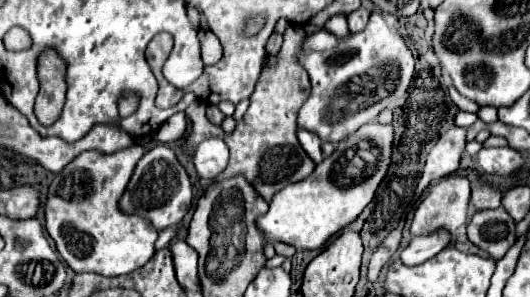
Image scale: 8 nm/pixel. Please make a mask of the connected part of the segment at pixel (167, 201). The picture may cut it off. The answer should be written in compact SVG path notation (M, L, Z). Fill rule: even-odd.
M157 145L147 151L135 167L135 173L123 193L121 207L127 213L135 213L147 217L155 229L165 229L169 225L177 225L183 215L189 211L193 201L193 185L185 167L179 163L175 151L169 145Z

